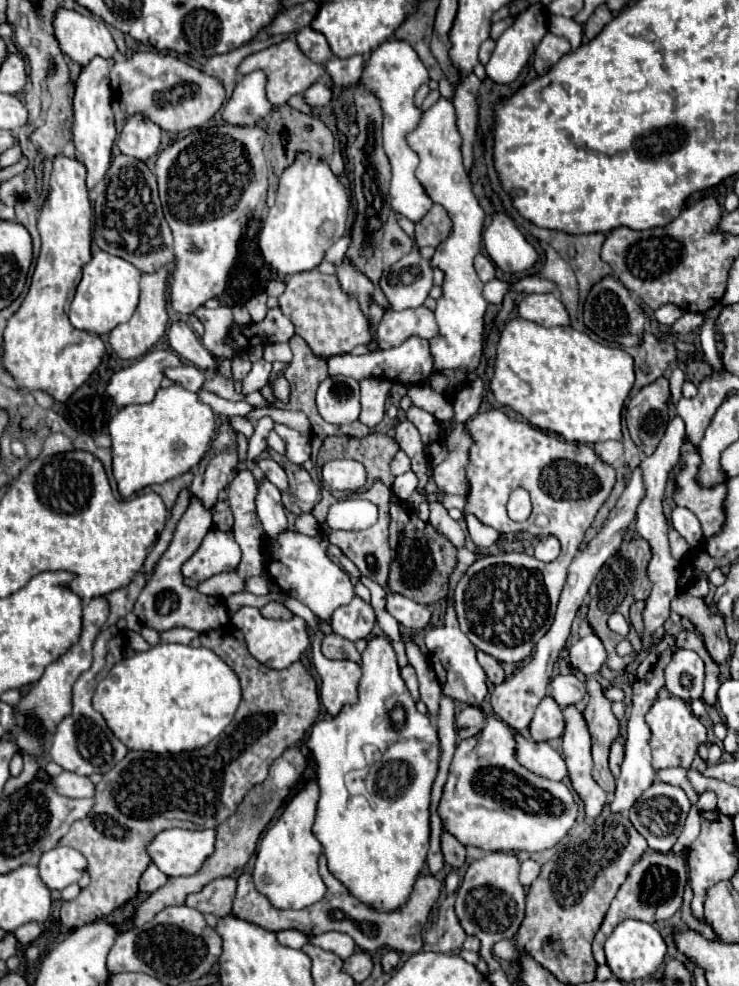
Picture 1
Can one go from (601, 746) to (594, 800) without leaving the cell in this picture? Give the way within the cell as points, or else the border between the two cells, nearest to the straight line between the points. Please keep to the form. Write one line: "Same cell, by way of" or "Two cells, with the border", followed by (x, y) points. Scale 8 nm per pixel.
Two cells, with the border (583, 712), (591, 734), (592, 776), (597, 785), (605, 793), (608, 793), (610, 798)

